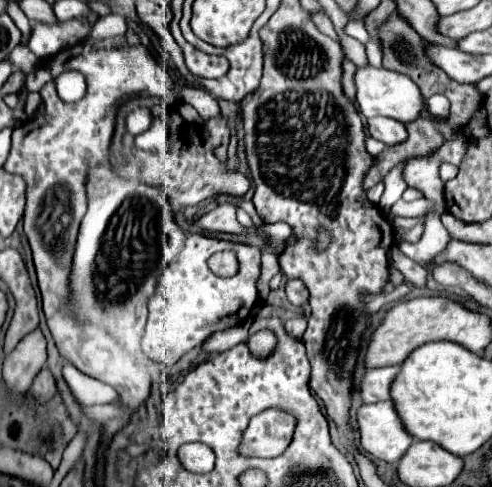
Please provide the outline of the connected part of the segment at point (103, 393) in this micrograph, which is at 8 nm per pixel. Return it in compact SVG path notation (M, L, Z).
M69 361L63 363L63 379L69 385L75 401L81 407L95 405L95 403L111 403L117 397L117 391L97 379L91 379L89 375L81 373L77 367L73 367Z

